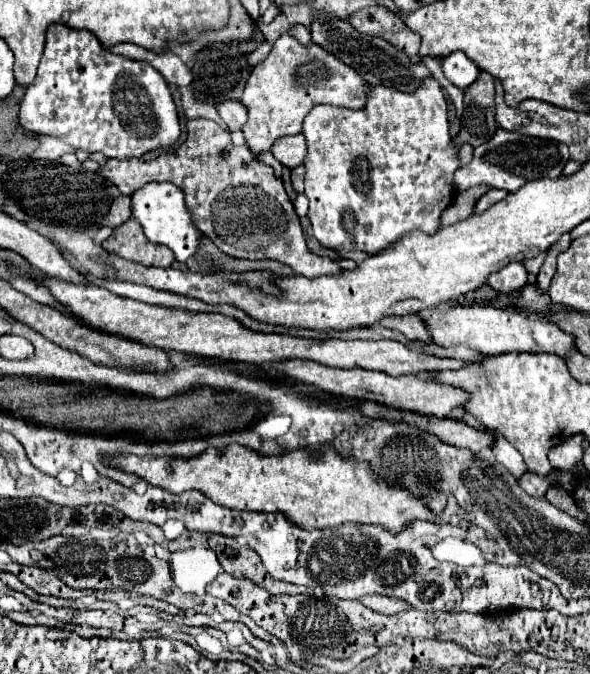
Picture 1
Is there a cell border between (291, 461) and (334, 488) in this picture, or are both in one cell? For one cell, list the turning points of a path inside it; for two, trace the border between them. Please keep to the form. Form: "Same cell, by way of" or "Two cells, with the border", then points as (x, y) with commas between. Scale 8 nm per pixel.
Same cell, by way of (319, 471)

